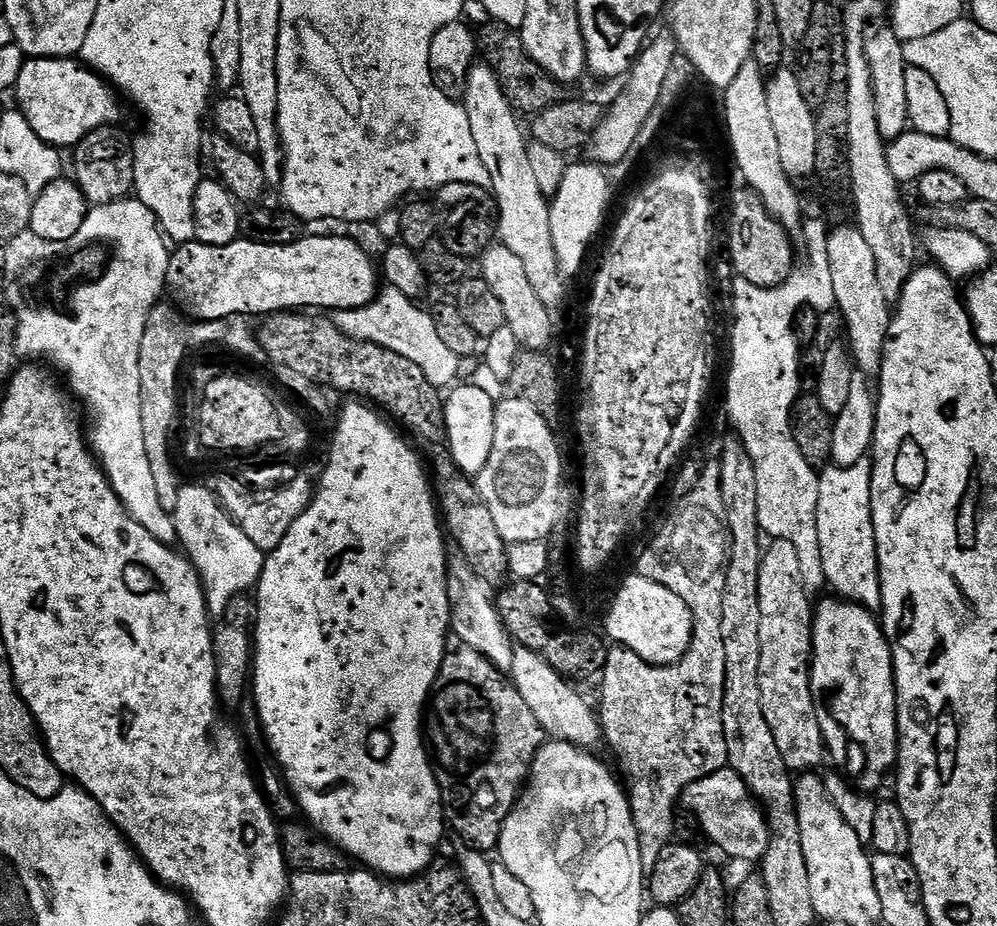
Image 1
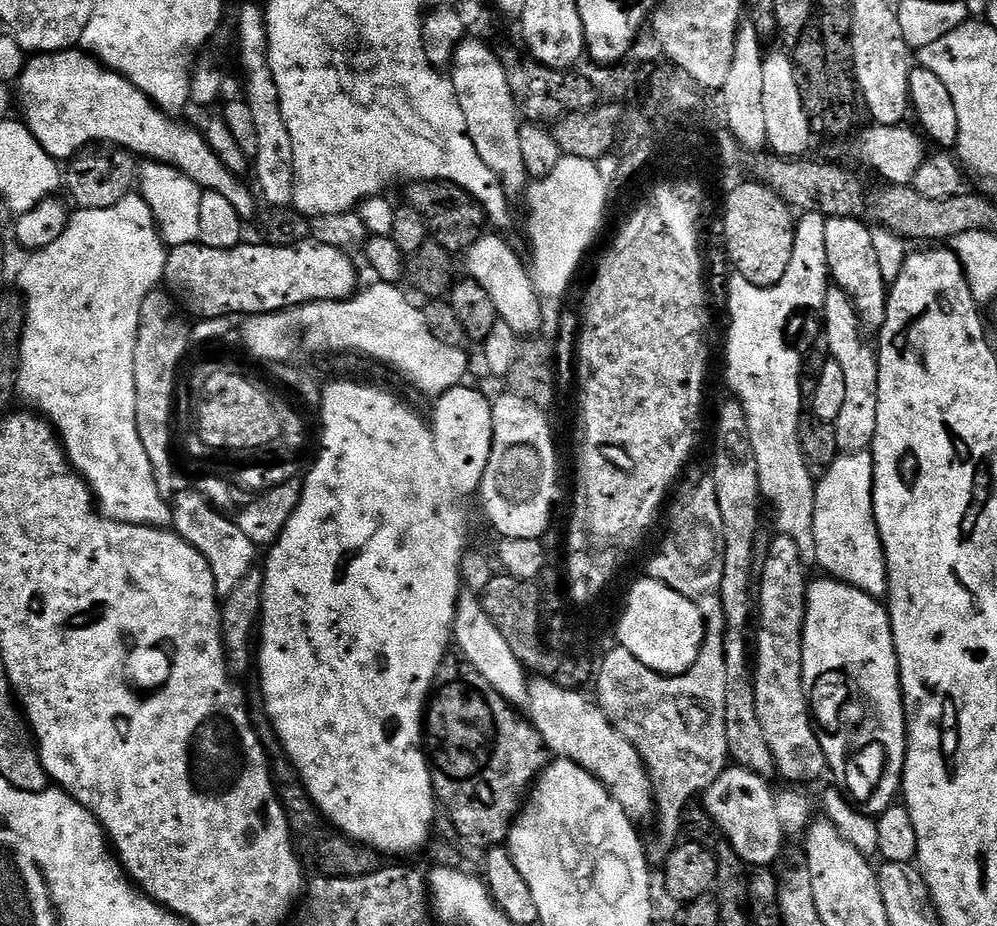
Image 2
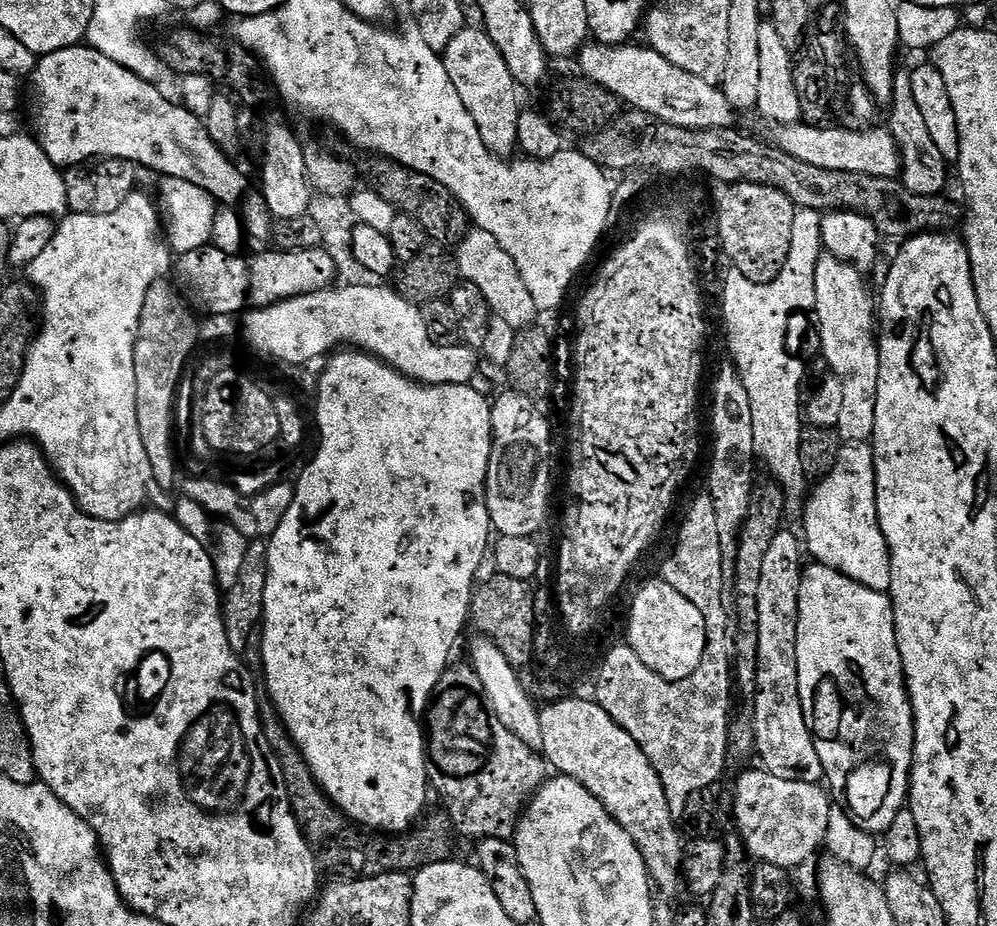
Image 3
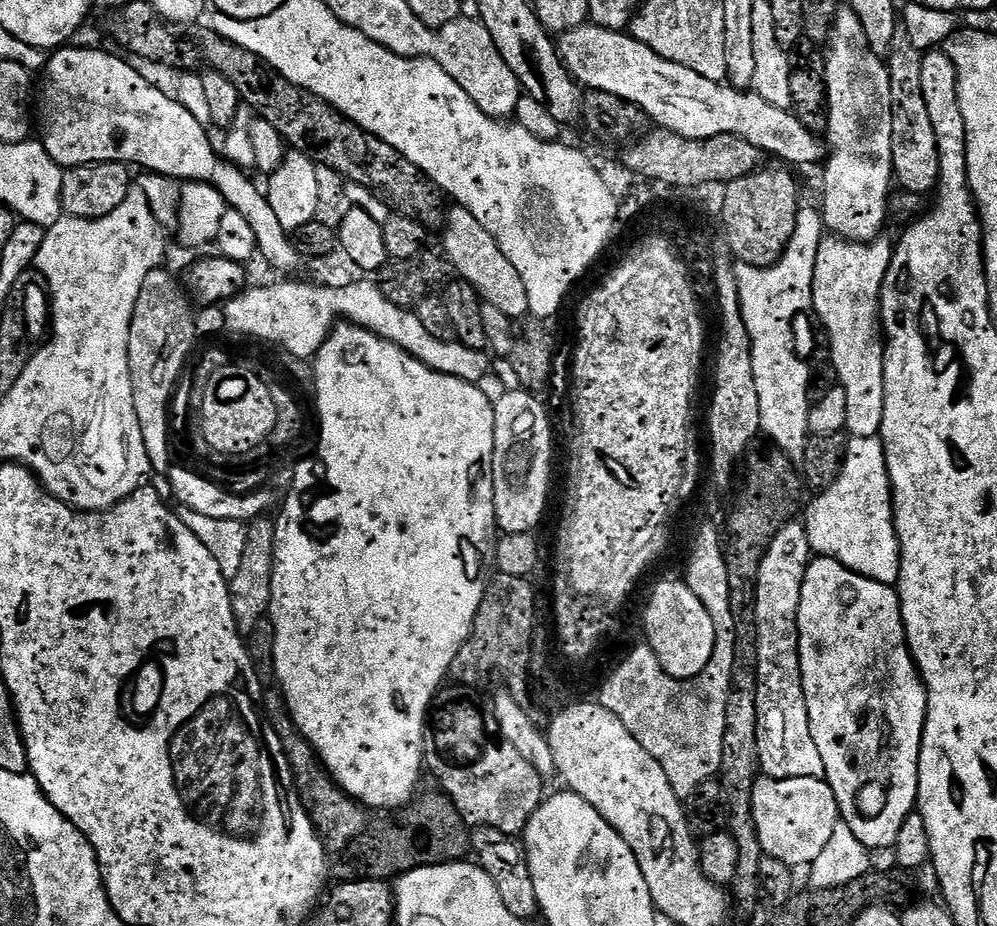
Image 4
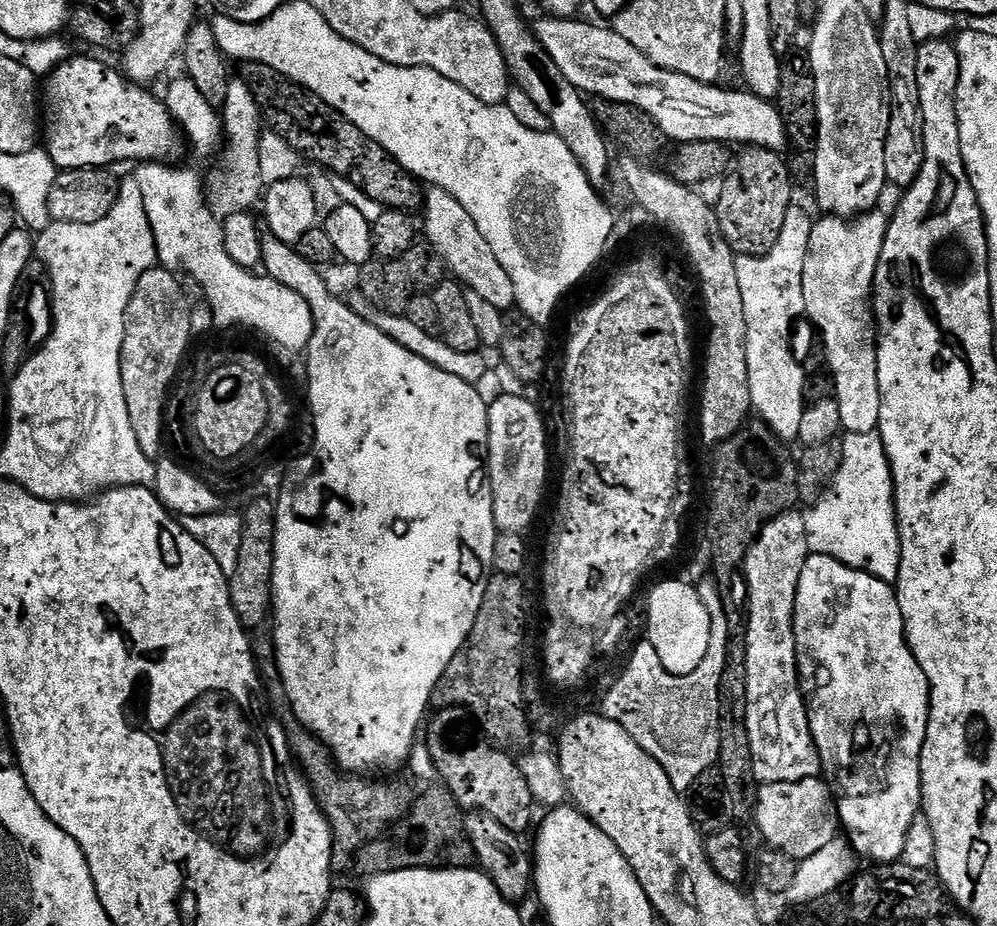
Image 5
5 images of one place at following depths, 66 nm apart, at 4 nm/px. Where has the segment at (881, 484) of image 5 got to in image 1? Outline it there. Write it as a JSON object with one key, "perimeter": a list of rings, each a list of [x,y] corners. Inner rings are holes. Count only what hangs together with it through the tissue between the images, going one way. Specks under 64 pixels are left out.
{"perimeter":[[[865,458],[854,462],[854,466],[838,468],[828,466],[819,473],[820,481],[818,482],[818,546],[822,549],[822,570],[824,578],[829,589],[833,588],[835,595],[841,600],[850,600],[854,604],[861,604],[869,610],[876,610],[880,607],[880,567],[876,557],[876,539],[874,538],[874,522],[872,521],[872,462],[871,459]]]}

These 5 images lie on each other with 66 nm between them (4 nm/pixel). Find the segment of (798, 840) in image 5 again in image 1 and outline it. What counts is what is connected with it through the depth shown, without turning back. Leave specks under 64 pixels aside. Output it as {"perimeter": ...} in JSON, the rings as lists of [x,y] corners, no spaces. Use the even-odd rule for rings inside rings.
{"perimeter":[[[725,766],[706,778],[695,780],[684,791],[682,804],[700,823],[700,832],[708,835],[726,855],[736,860],[758,862],[766,854],[768,819],[748,791],[746,782],[742,782],[740,775],[732,768]]]}

